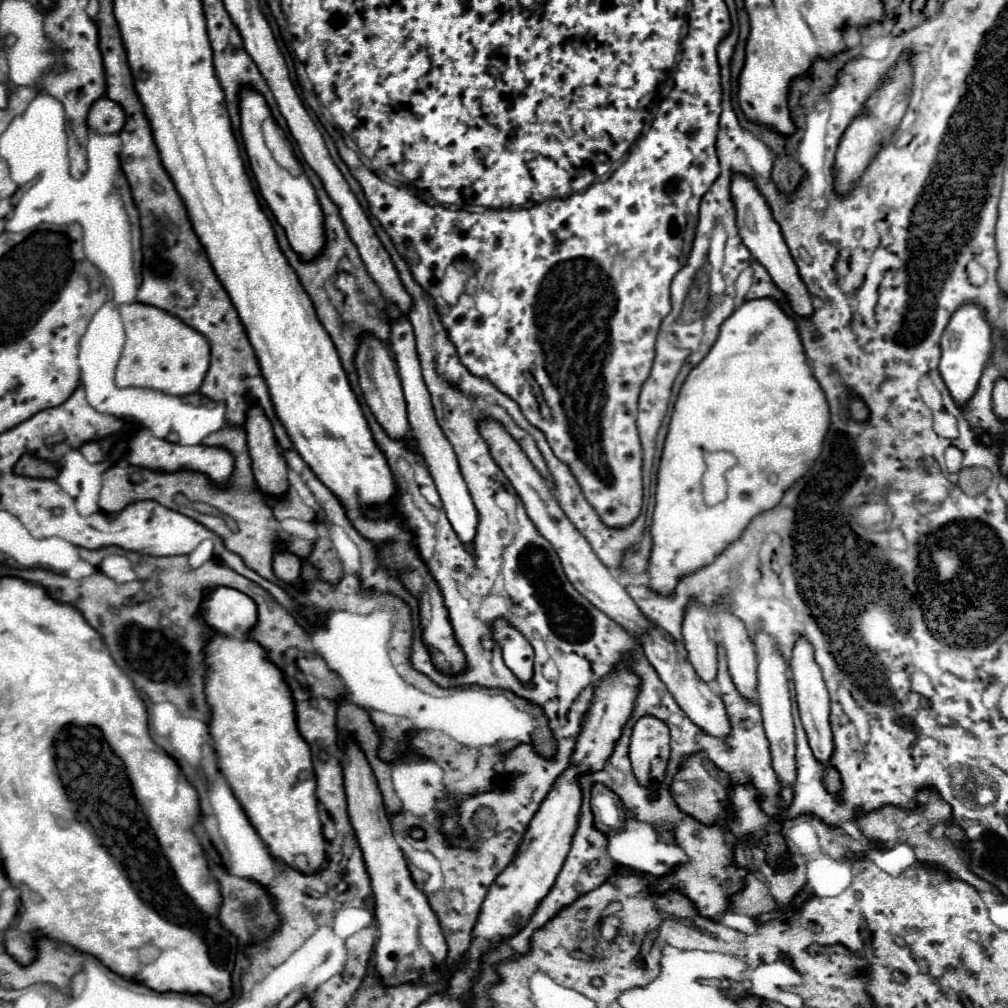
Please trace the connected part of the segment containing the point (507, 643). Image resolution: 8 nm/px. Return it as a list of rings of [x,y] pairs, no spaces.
[[[496,618],[496,622],[492,622],[492,638],[500,642],[504,664],[512,670],[512,674],[516,674],[524,686],[532,686],[534,650],[530,642],[520,634],[520,630],[508,626],[504,618]]]

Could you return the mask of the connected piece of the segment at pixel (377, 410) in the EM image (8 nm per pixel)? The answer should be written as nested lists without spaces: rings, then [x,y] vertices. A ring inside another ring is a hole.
[[[364,336],[360,342],[360,348],[356,352],[356,368],[360,376],[360,388],[364,392],[366,404],[370,406],[372,414],[376,416],[378,424],[384,428],[384,432],[394,440],[406,440],[406,432],[410,432],[408,426],[408,412],[404,402],[404,392],[400,386],[400,376],[396,374],[396,362],[388,350],[388,346],[372,336]]]

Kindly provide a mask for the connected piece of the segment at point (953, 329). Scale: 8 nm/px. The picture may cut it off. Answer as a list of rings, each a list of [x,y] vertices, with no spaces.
[[[966,304],[960,310],[956,310],[942,334],[942,358],[940,358],[940,374],[956,400],[956,404],[964,404],[974,394],[982,368],[992,356],[992,342],[990,342],[990,324],[984,318],[984,312],[974,306]]]

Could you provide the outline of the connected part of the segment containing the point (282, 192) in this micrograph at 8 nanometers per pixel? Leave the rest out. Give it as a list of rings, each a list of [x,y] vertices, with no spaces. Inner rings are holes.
[[[242,88],[242,92],[240,92],[242,136],[244,136],[246,154],[250,158],[250,168],[254,172],[258,190],[260,190],[262,198],[266,200],[268,208],[272,210],[272,214],[276,216],[278,224],[284,228],[292,250],[296,254],[300,254],[300,258],[304,258],[304,262],[312,262],[312,258],[316,258],[316,254],[320,254],[320,250],[324,250],[324,242],[326,242],[326,238],[324,238],[324,214],[322,214],[316,192],[314,192],[310,180],[306,178],[306,174],[292,178],[288,174],[288,170],[278,166],[278,162],[272,158],[270,150],[266,148],[264,136],[262,136],[262,122],[270,116],[272,114],[270,114],[266,100],[258,92],[254,92],[250,88]]]

